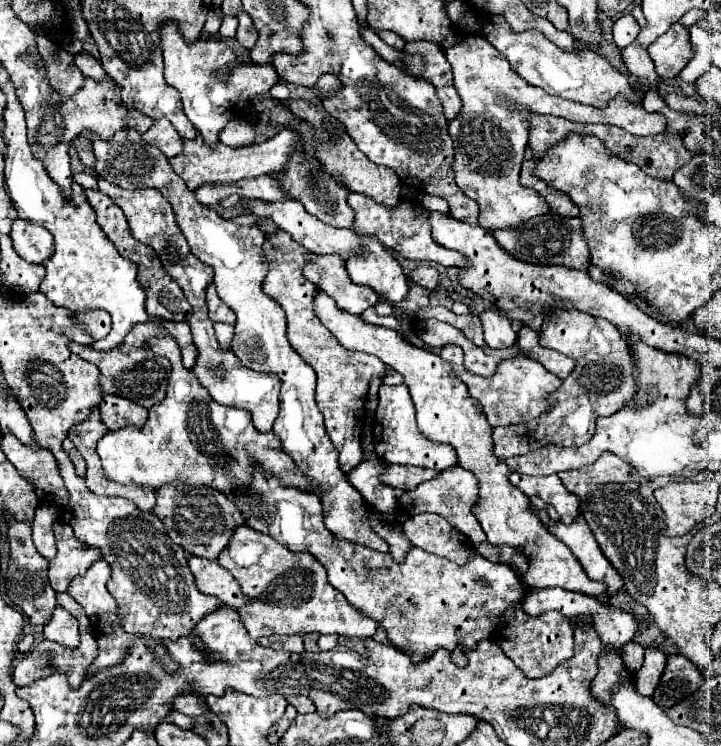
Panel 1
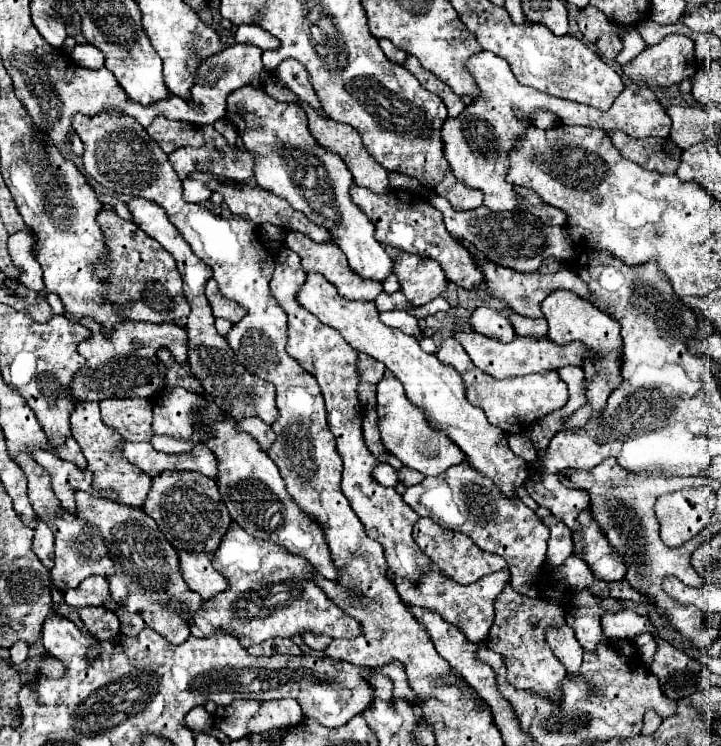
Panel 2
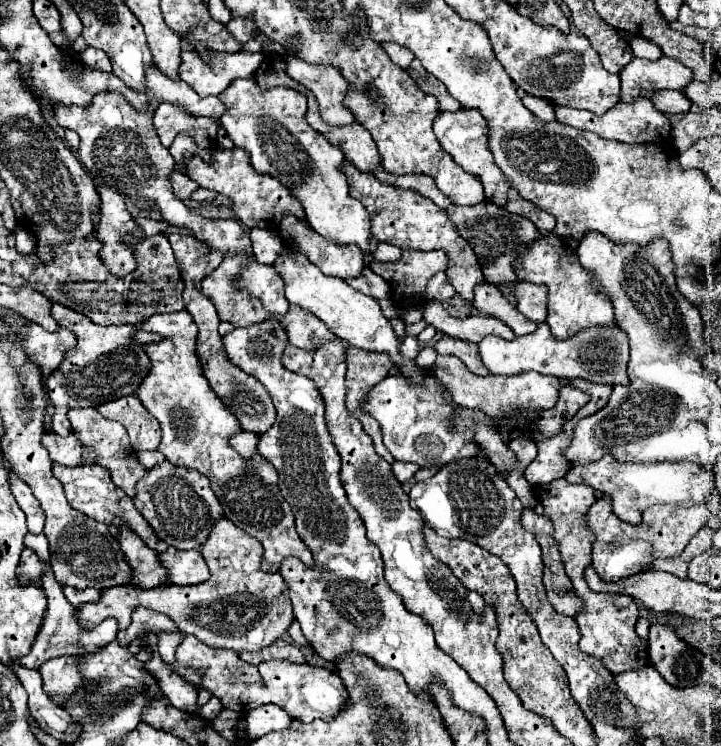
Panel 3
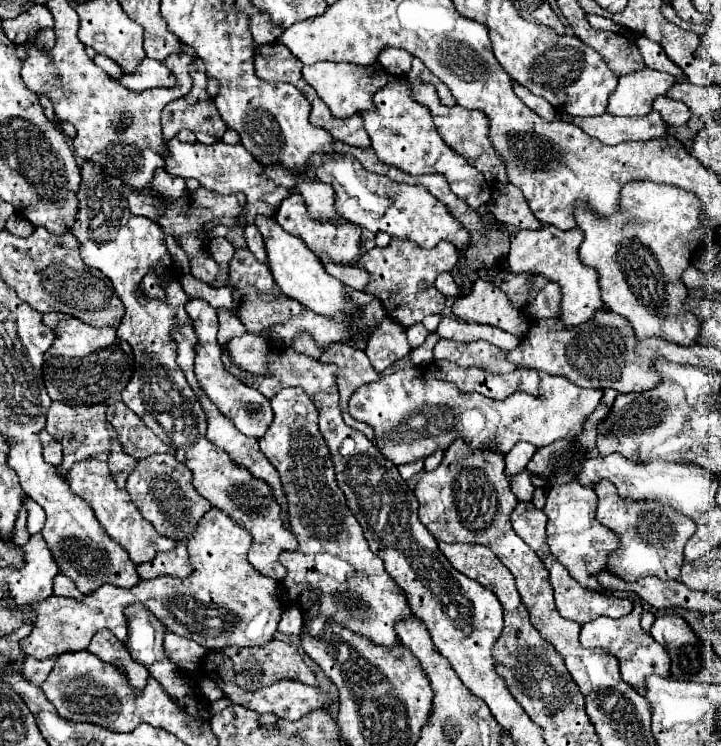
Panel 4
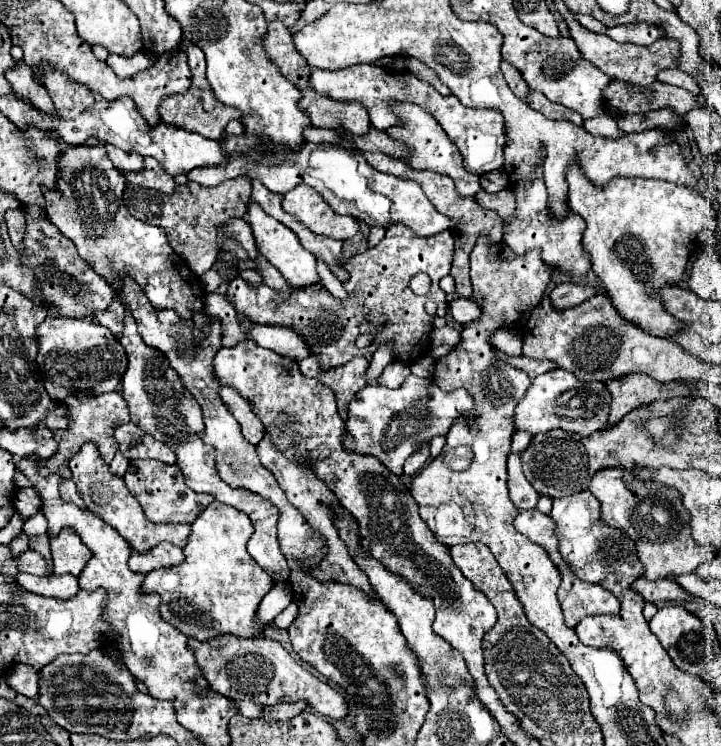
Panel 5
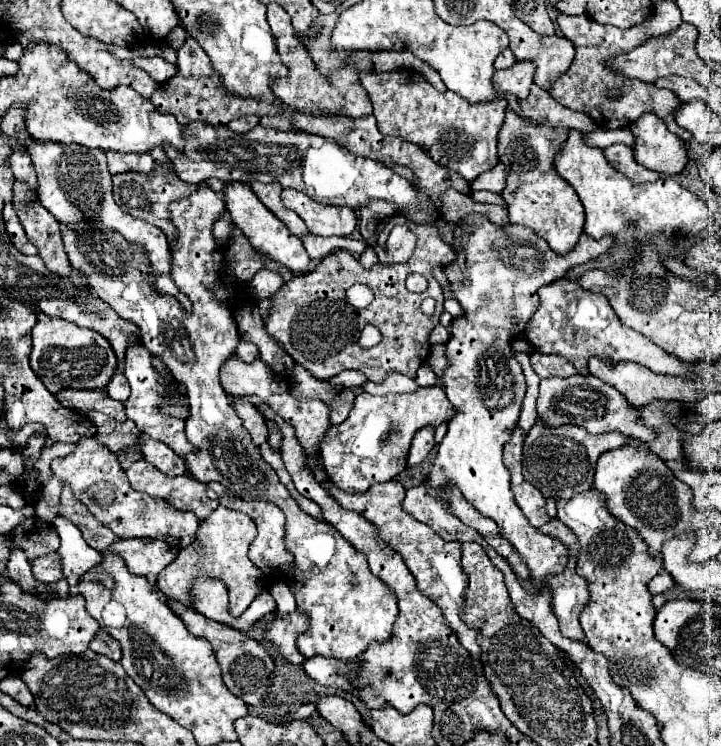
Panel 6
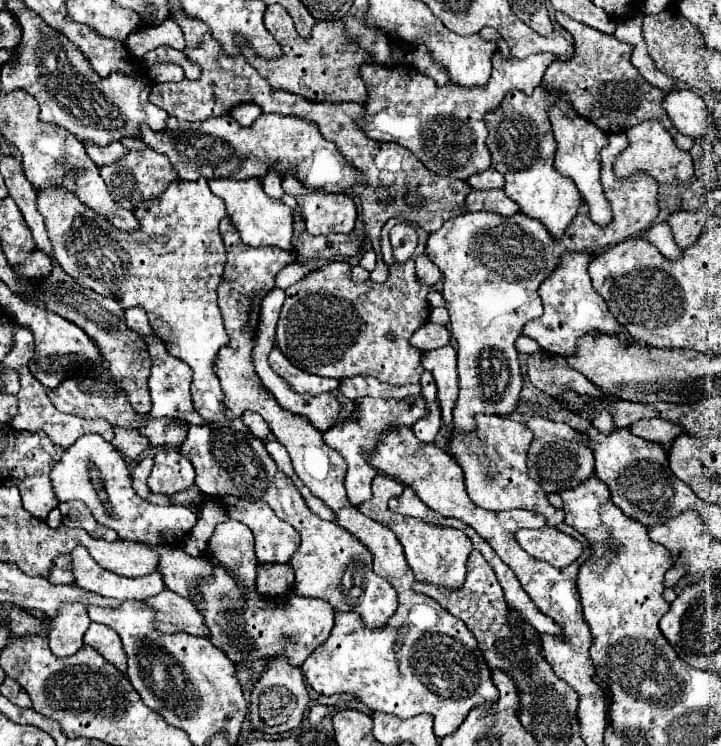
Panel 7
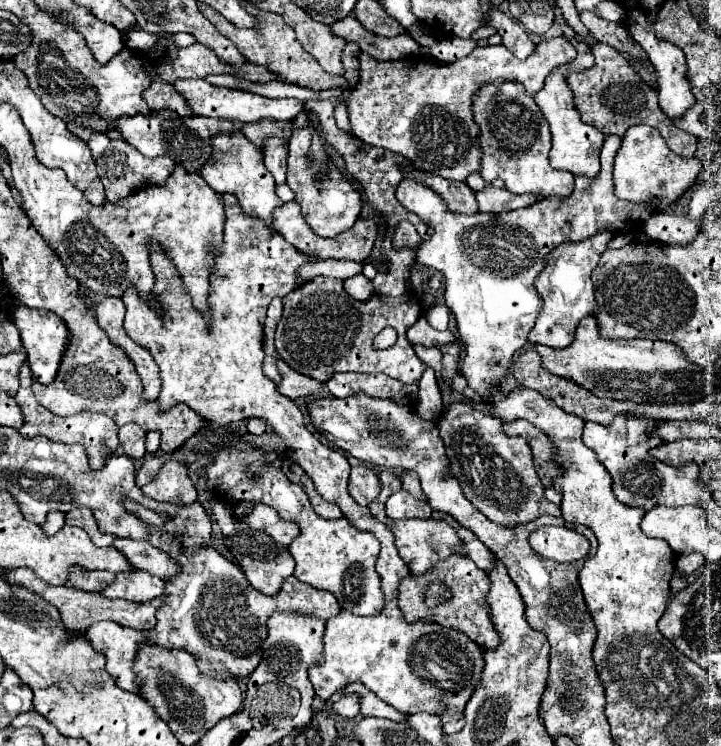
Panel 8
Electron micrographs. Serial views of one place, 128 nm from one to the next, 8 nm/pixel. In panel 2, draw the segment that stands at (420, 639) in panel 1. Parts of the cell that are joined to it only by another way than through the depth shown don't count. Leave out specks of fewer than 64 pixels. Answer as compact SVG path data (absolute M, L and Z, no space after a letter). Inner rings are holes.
M220 420L212 424L212 436L206 436L208 448L218 458L218 490L222 500L232 516L248 534L262 540L272 540L284 546L288 552L294 552L312 562L312 566L326 578L338 580L338 568L330 556L326 544L324 528L298 508L294 498L288 494L286 484L278 472L278 466L258 448L258 442L250 434L238 432L234 420ZM430 566L428 570L424 570L418 582L396 578L396 576L392 576L390 570L386 574L388 574L390 582L396 586L404 604L428 608L432 612L438 612L444 620L462 620L462 634L474 644L486 640L490 626L494 622L494 600L498 598L502 588L510 582L510 570L508 568L486 574L480 580L476 580L474 584L466 584L466 586L460 586L458 582L450 580L450 576L444 576L444 572L438 570L436 566Z

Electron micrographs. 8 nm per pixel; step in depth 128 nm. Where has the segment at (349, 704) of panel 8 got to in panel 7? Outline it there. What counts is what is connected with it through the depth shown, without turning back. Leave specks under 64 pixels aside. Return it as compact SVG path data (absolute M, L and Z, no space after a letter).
M316 704L310 708L310 712L308 714L309 723L315 727L321 723L323 718L328 715L330 712L335 711L334 706L327 706L323 704Z

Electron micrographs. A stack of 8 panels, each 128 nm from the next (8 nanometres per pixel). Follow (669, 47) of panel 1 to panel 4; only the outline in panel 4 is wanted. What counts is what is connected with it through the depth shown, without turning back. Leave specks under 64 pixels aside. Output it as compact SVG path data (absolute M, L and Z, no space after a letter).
M648 66L638 72L630 72L618 80L618 88L608 102L608 112L616 116L644 116L652 110L644 108L644 104L652 104L658 94L666 94L676 82L676 76Z

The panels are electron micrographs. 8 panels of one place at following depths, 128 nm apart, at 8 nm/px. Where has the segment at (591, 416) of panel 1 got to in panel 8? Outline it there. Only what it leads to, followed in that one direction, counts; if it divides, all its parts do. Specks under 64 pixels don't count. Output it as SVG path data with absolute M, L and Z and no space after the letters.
M494 82L482 88L482 92L474 96L474 120L482 130L480 148L484 156L480 174L484 180L500 178L512 194L536 194L540 200L562 200L572 194L574 176L570 172L550 168L550 130L546 118L534 98L524 92L520 82Z

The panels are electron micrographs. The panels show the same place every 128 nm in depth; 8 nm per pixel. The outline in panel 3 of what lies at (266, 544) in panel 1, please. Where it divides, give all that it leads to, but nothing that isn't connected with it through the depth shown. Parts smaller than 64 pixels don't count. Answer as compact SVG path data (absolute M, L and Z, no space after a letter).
M228 518L214 524L206 544L200 548L208 562L212 578L198 586L174 586L166 584L154 590L138 590L134 586L112 586L102 590L102 598L96 604L82 604L78 608L78 620L84 628L94 628L104 618L112 616L118 620L120 630L130 626L132 608L144 606L170 616L180 632L194 634L200 642L212 648L260 650L282 638L294 622L292 604L288 596L288 584L280 572L262 572L262 544L250 534L242 532Z

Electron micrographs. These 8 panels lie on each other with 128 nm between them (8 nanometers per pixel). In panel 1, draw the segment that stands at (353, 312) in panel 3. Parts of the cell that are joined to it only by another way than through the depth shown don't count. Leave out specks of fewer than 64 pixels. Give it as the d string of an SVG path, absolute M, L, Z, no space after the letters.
M324 292L316 294L314 310L322 324L344 344L346 350L366 352L380 358L384 364L394 368L404 376L404 384L410 388L410 396L416 408L418 430L434 442L450 444L458 454L458 466L472 472L480 482L478 502L472 512L482 524L488 544L492 546L512 546L518 548L528 560L528 570L520 576L528 588L564 588L572 592L582 592L586 596L600 596L606 592L606 586L590 580L578 560L574 560L570 548L560 540L554 540L538 516L530 510L530 500L514 486L510 486L510 468L492 454L492 426L486 422L486 416L480 404L468 394L466 384L450 374L450 364L446 364L438 354L424 348L408 344L396 330L374 326L364 322L360 316L352 316L336 308L334 300Z

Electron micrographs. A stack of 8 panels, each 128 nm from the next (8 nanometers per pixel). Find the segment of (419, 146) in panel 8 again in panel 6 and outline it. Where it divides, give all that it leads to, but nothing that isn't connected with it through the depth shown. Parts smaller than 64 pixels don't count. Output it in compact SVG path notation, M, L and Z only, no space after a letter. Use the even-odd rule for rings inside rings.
M516 62L508 70L496 70L494 80L502 80L502 92L526 99L530 94L536 66L532 62ZM414 70L360 74L360 84L370 96L382 134L400 136L426 148L434 162L458 172L468 182L498 164L498 132L508 106L504 98L470 106L468 100L454 92L436 92Z

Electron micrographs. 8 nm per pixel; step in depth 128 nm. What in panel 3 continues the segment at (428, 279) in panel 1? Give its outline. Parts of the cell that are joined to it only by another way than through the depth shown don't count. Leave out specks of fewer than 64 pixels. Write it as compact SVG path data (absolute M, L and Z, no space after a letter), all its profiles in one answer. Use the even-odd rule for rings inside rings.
M380 242L380 246L376 248L374 256L376 256L376 260L380 260L380 262L394 262L394 260L400 260L402 250L396 248L396 246L390 246L390 244ZM438 272L434 278L428 280L426 288L424 288L424 300L446 300L452 298L456 292L452 288L452 284L448 284L448 278L444 272Z

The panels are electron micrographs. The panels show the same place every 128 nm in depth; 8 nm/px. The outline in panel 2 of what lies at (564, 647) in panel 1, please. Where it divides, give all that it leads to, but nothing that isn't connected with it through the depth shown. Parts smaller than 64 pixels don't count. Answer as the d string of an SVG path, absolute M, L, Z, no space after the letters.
M506 586L494 602L496 618L488 634L488 648L502 654L508 666L508 682L516 688L532 690L542 696L558 698L560 682L566 676L564 664L554 656L552 648L546 644L546 630L560 628L566 624L564 608L558 604L542 602L540 598L528 598Z

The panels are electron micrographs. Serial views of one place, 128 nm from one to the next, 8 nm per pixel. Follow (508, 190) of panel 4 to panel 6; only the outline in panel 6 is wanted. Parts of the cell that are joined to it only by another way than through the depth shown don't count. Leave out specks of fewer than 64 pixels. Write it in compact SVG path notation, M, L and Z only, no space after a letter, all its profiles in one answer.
M470 192L470 198L474 202L480 202L480 204L498 204L502 208L506 208L506 202L500 194L494 194L494 192Z

